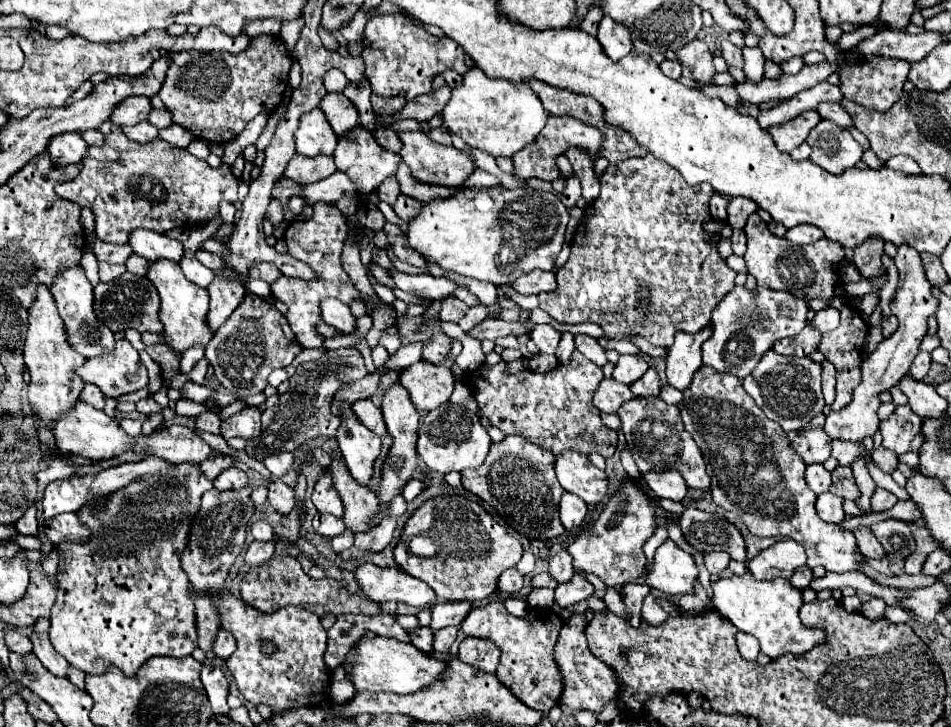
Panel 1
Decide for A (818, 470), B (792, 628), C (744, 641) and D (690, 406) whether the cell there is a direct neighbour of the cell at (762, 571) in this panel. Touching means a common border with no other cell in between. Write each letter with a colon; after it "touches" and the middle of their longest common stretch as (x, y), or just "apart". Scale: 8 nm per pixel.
A: apart
B: touches (766, 579)
C: apart
D: touches (801, 545)

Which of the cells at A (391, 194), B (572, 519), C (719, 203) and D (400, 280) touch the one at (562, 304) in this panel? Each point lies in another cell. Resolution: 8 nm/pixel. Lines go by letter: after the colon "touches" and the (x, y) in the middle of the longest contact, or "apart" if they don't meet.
A: apart
B: apart
C: touches (708, 206)
D: apart

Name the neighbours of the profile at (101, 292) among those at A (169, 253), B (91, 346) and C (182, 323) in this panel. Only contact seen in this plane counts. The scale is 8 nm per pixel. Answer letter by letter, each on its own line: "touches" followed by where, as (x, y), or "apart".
A: apart
B: touches (95, 314)
C: touches (158, 302)

